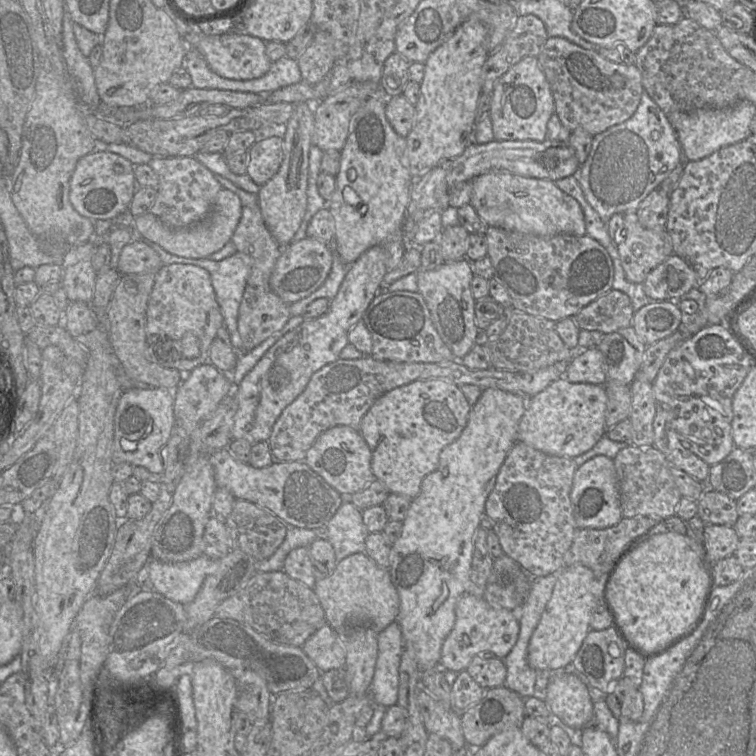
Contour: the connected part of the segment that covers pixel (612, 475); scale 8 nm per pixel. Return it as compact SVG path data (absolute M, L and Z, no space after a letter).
M597 455L579 466L573 477L570 500L578 529L604 529L616 525L623 515L613 459Z

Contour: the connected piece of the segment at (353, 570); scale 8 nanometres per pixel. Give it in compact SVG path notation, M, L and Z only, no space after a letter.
M365 553L353 554L337 563L334 572L329 577L316 581L313 590L328 624L335 631L367 625L379 633L396 621L399 612L399 596L388 569L378 566Z

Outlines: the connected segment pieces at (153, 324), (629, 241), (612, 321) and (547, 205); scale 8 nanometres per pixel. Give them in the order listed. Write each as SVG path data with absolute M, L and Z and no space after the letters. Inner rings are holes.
M178 263L162 265L160 267L155 274L154 286L148 301L146 311L146 337L148 345L154 351L158 363L161 366L188 374L196 367L209 362L210 345L218 329L223 325L224 319L216 300L210 274L207 270L195 265ZM188 332L196 334L200 340L200 354L194 359L187 359L180 356L180 340Z
M636 212L624 214L622 241L616 248L625 276L633 283L643 283L651 270L673 254L666 228L644 228L639 223Z
M611 289L583 307L574 317L568 318L573 318L580 329L609 334L619 329L630 327L634 313L629 297L621 291Z
M490 171L473 180L471 204L490 227L539 237L586 235L584 213L579 203L548 179L525 177L507 171Z

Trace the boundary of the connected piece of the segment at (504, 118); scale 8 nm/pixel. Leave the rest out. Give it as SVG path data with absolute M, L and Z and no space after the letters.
M524 57L497 79L489 113L496 141L543 142L547 139L547 124L555 113L555 102L537 57Z

